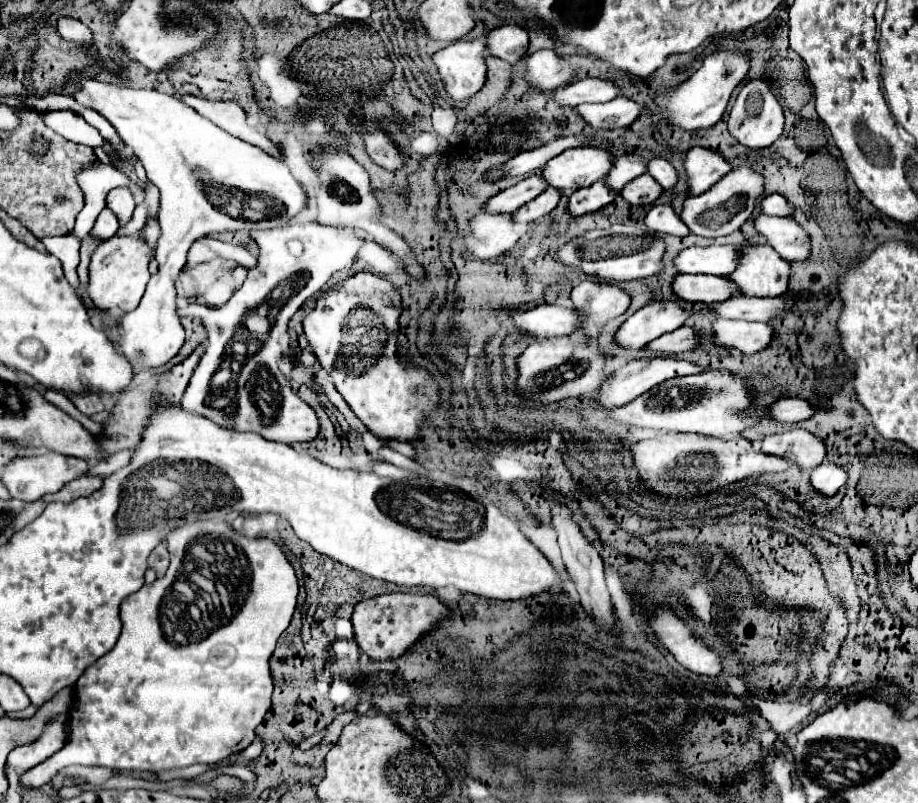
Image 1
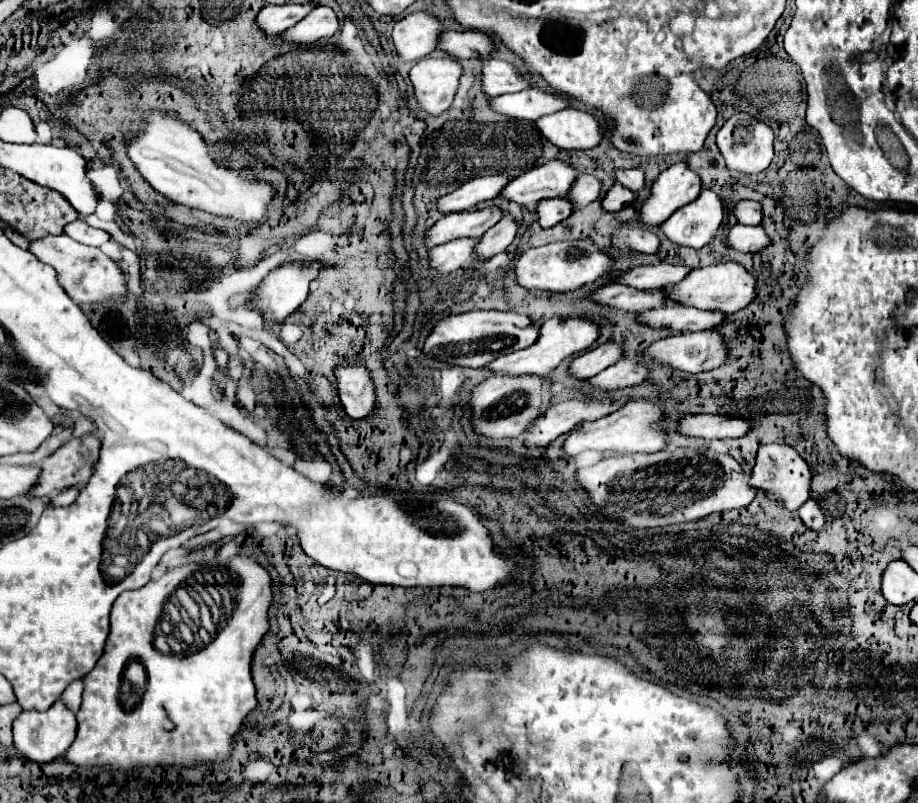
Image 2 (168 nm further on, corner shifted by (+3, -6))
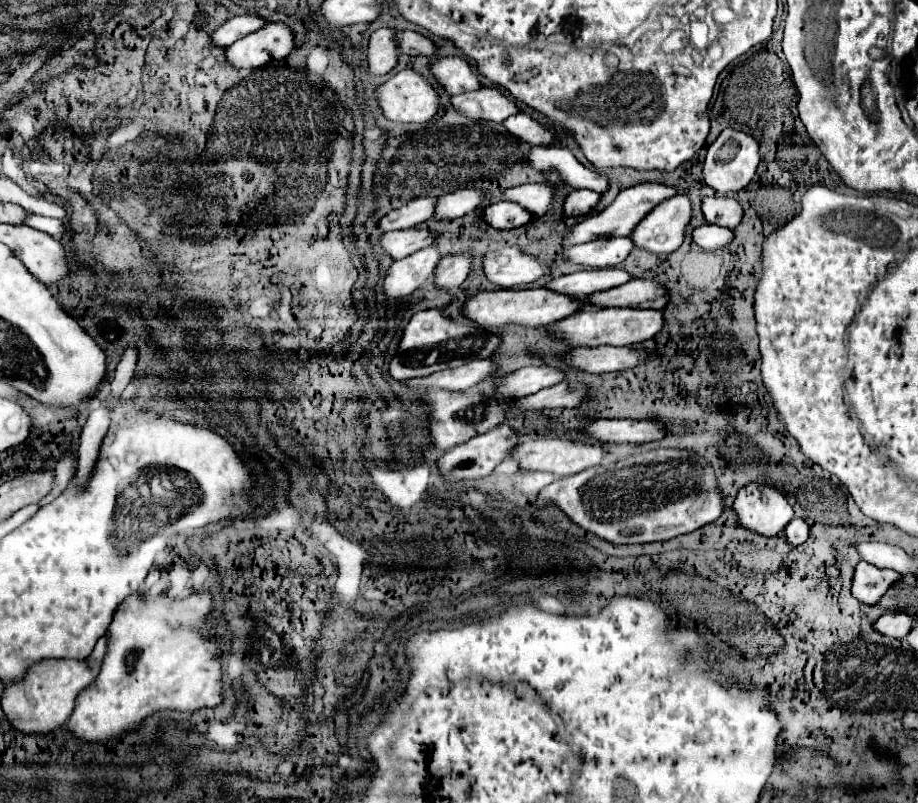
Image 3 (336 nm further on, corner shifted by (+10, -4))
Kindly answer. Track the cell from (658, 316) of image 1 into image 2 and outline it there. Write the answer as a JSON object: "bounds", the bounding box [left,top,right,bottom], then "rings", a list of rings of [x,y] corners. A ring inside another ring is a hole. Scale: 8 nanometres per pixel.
{"bounds":[570,342,624,378],"rings":[[[606,342],[606,344],[600,344],[596,348],[588,350],[586,354],[578,356],[570,364],[570,372],[578,378],[592,378],[598,372],[602,372],[604,368],[612,366],[622,356],[624,356],[624,346],[620,346],[616,342]]]}

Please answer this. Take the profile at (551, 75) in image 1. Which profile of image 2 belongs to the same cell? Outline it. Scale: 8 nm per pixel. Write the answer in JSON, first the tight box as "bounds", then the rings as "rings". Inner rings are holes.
{"bounds":[482,58,530,96],"rings":[[[488,58],[484,60],[482,68],[482,90],[490,96],[500,94],[512,94],[526,90],[530,86],[530,80],[524,74],[518,74],[518,70],[504,60]]]}

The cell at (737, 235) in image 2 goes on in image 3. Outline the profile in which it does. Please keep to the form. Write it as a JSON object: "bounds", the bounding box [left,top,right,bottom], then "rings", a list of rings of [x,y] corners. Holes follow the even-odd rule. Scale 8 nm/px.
{"bounds":[693,224,731,250],"rings":[[[703,224],[693,230],[693,242],[705,250],[719,250],[731,240],[731,230],[715,224]]]}

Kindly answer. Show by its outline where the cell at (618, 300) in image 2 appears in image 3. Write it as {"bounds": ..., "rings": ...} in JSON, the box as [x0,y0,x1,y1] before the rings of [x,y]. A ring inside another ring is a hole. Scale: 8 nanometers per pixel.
{"bounds":[461,288,575,328],"rings":[[[545,288],[537,290],[495,290],[495,292],[479,292],[467,298],[461,306],[461,314],[479,324],[481,328],[495,328],[505,324],[519,324],[519,326],[547,326],[565,318],[567,314],[575,314],[575,298],[565,294],[551,294]]]}

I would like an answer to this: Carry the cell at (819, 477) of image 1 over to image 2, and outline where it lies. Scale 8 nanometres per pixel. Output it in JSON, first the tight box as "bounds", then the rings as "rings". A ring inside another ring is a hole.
{"bounds":[798,496,826,530],"rings":[[[814,496],[808,498],[808,500],[800,506],[798,514],[800,514],[802,522],[804,522],[808,528],[812,528],[812,530],[820,530],[820,528],[824,526],[824,522],[826,522],[826,516],[824,516],[824,512],[822,512],[822,508],[820,508],[820,502],[818,502],[818,498],[814,498]]]}

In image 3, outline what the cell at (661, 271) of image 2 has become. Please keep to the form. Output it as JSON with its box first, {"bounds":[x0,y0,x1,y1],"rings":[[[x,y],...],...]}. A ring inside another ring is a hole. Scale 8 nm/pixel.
{"bounds":[545,268,633,296],"rings":[[[603,268],[603,270],[579,270],[573,274],[565,274],[545,284],[547,290],[567,294],[567,296],[587,296],[599,290],[607,290],[611,286],[619,286],[623,282],[633,280],[625,270],[619,268]]]}

